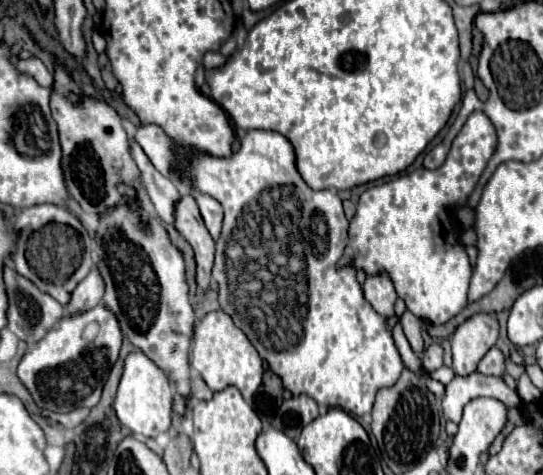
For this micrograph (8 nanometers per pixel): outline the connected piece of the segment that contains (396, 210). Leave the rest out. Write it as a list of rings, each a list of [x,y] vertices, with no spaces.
[[[473,112],[465,122],[465,126],[461,128],[461,132],[457,134],[447,160],[439,168],[435,170],[417,168],[411,174],[401,174],[389,182],[365,190],[359,196],[357,212],[349,226],[349,244],[339,262],[339,268],[353,266],[355,270],[363,270],[367,276],[383,274],[383,272],[389,274],[397,296],[405,302],[407,310],[419,316],[427,324],[445,324],[455,314],[459,314],[467,306],[471,264],[461,244],[461,230],[453,218],[453,212],[465,206],[489,158],[493,156],[495,146],[497,146],[497,132],[493,130],[493,122],[489,122],[485,114]]]

